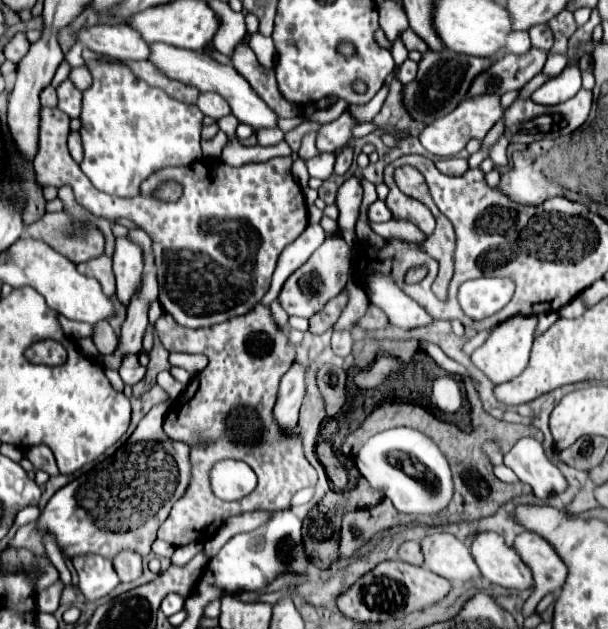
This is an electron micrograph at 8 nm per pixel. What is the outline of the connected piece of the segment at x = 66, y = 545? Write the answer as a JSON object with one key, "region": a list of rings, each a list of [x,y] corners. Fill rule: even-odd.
{"region":[[[159,402],[139,422],[131,438],[111,456],[97,464],[93,470],[81,474],[61,490],[57,490],[37,520],[37,532],[41,536],[51,534],[67,558],[99,554],[113,560],[121,550],[131,550],[141,556],[151,552],[151,544],[157,536],[157,510],[161,510],[161,498],[179,498],[185,494],[191,478],[189,446],[171,440],[163,432],[163,420],[167,402]],[[109,520],[145,520],[139,528],[127,532],[111,532]]]}

